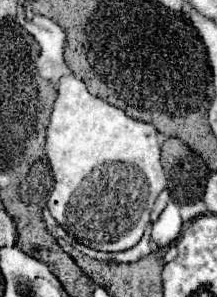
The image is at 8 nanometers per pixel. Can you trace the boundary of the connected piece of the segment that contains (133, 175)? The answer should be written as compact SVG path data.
M73 75L61 77L47 129L45 151L55 177L55 187L49 195L47 207L57 223L67 231L67 235L85 247L105 253L117 253L135 247L149 225L149 213L157 195L167 187L167 179L159 163L155 127L151 123L135 121L121 109L91 95L81 79Z

